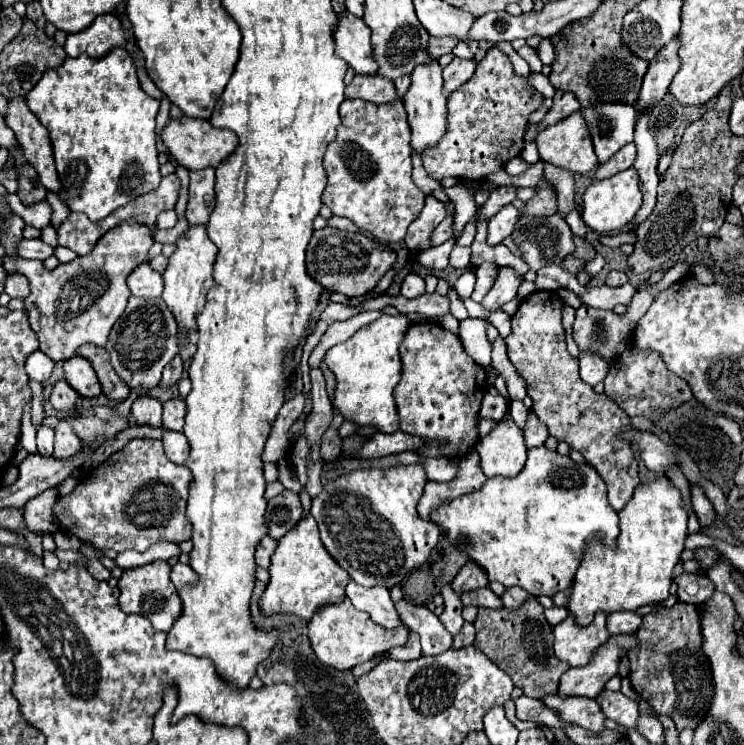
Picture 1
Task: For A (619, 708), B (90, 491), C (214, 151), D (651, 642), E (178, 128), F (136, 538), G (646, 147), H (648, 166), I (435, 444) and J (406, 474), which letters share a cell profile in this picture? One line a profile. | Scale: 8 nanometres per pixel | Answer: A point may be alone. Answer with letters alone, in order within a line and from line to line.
A
B F
C E
D
G H
I
J

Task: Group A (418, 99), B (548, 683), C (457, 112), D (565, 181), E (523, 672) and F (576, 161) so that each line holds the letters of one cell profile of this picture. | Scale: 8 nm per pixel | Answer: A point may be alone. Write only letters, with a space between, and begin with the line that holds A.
A
B E
C
D
F

